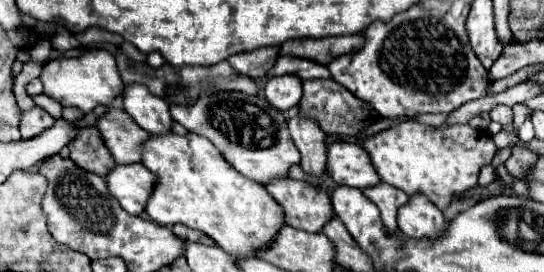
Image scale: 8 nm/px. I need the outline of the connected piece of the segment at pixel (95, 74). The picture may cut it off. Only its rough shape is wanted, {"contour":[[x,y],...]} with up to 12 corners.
{"contour":[[106,49],[44,65],[44,93],[84,113],[124,87]]}

